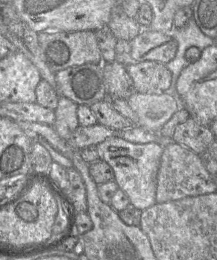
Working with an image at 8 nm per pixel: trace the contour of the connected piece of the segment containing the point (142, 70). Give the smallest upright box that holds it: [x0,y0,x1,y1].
[126,61,172,94]

